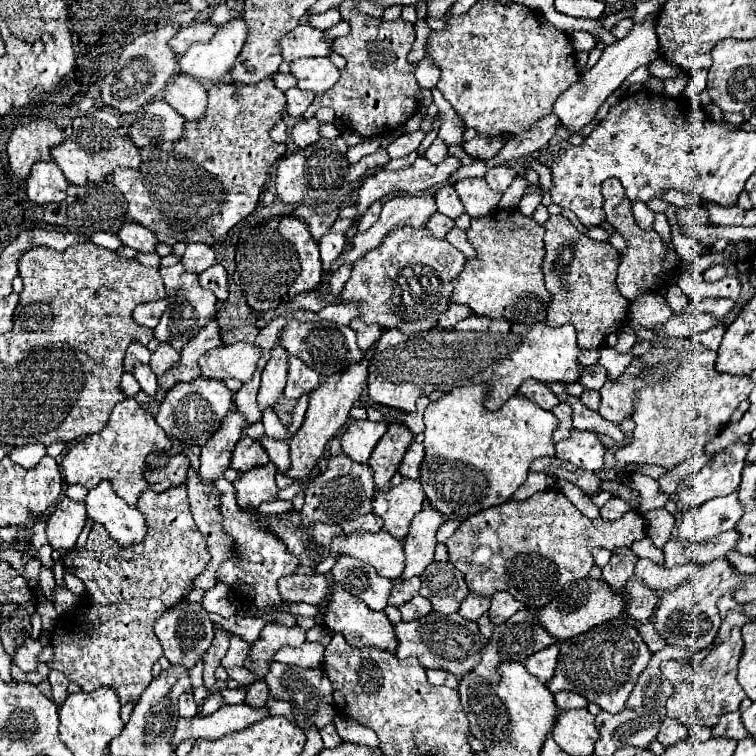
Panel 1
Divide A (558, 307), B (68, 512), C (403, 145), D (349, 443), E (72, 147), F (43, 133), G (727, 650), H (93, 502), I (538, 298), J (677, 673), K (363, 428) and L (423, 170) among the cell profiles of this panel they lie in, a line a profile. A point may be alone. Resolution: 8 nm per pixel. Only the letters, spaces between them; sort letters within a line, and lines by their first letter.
A
B
C
D K
E
F
G J
H
I
L

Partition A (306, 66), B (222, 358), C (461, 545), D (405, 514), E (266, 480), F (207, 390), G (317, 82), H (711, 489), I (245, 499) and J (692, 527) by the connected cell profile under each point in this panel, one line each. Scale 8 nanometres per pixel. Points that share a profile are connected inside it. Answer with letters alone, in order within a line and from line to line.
A G
B
C
D
E I
F
H
J

